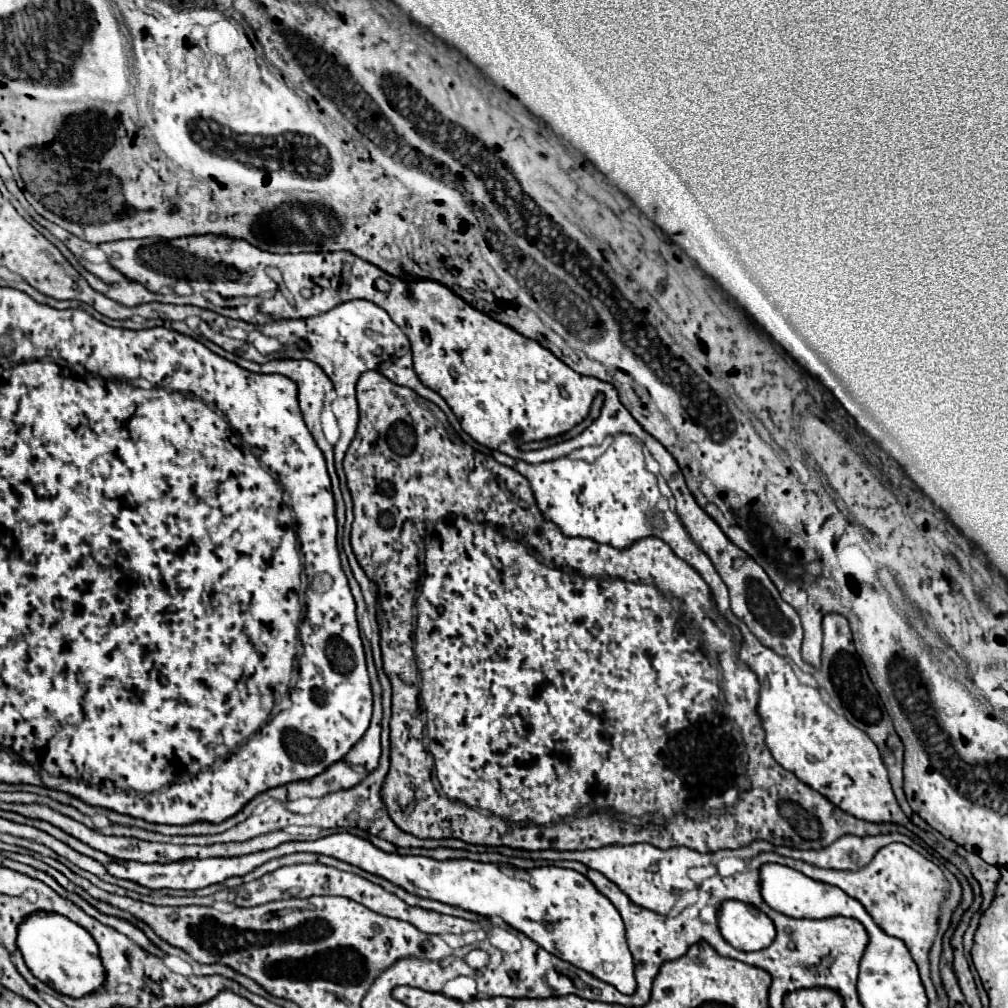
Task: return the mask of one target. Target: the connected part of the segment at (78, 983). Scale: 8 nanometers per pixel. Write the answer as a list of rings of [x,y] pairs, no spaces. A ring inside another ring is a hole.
[[[45,912],[31,914],[19,926],[17,946],[23,952],[25,964],[33,972],[33,976],[63,996],[85,998],[93,992],[99,992],[105,984],[107,974],[99,958],[97,942],[85,928],[81,928],[65,916]]]

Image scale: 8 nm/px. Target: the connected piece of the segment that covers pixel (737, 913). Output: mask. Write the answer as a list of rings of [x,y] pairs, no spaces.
[[[727,900],[719,908],[719,930],[737,950],[755,952],[773,944],[775,926],[759,908],[739,900]]]

